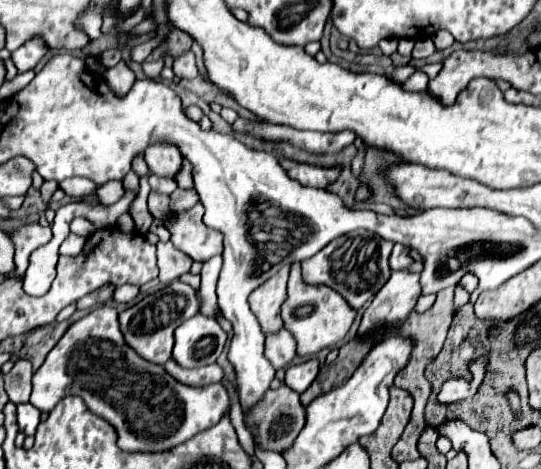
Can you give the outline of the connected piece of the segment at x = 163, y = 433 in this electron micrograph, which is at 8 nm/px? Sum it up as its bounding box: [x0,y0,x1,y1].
[30,304,230,451]

